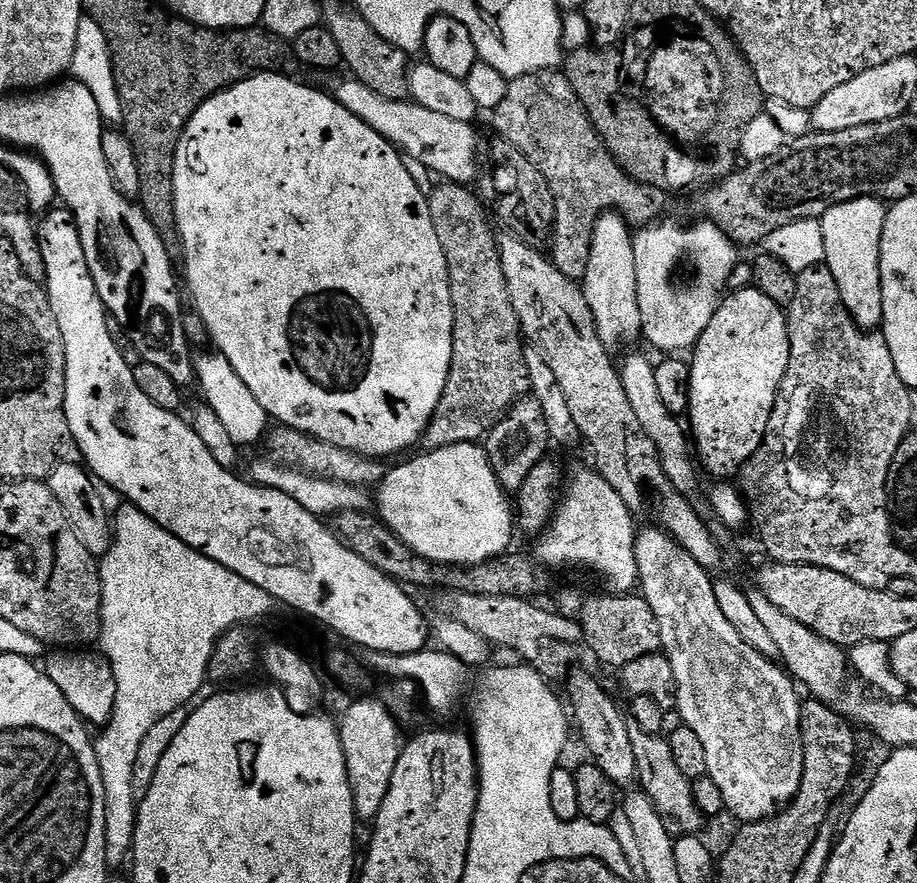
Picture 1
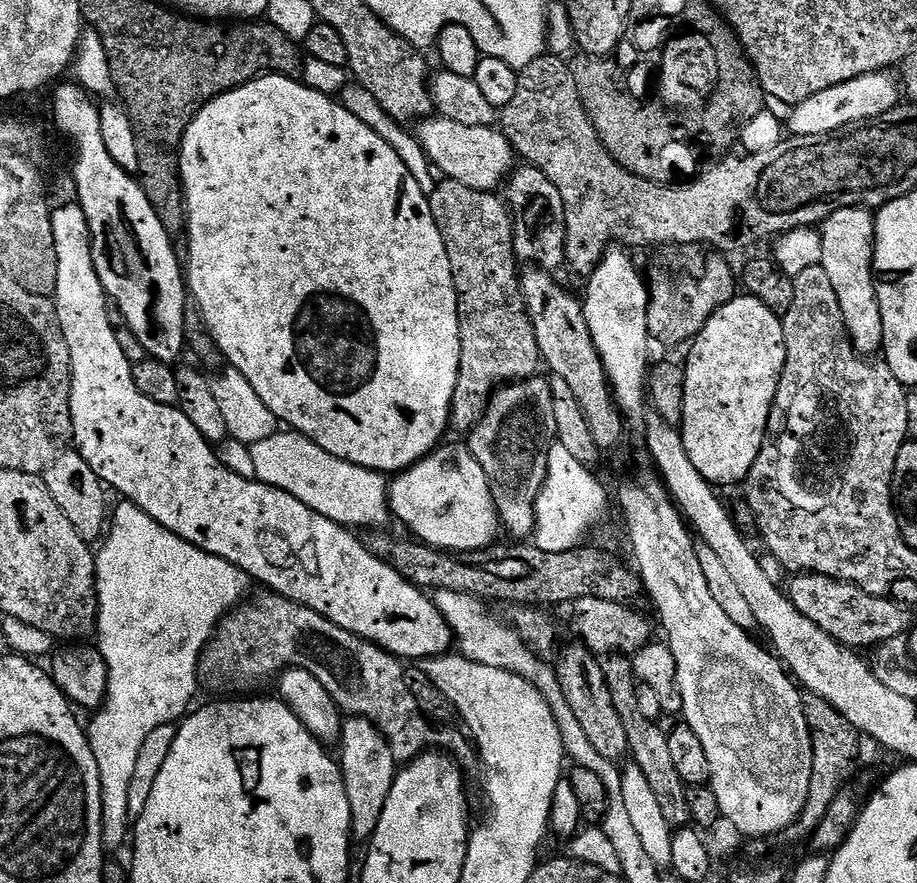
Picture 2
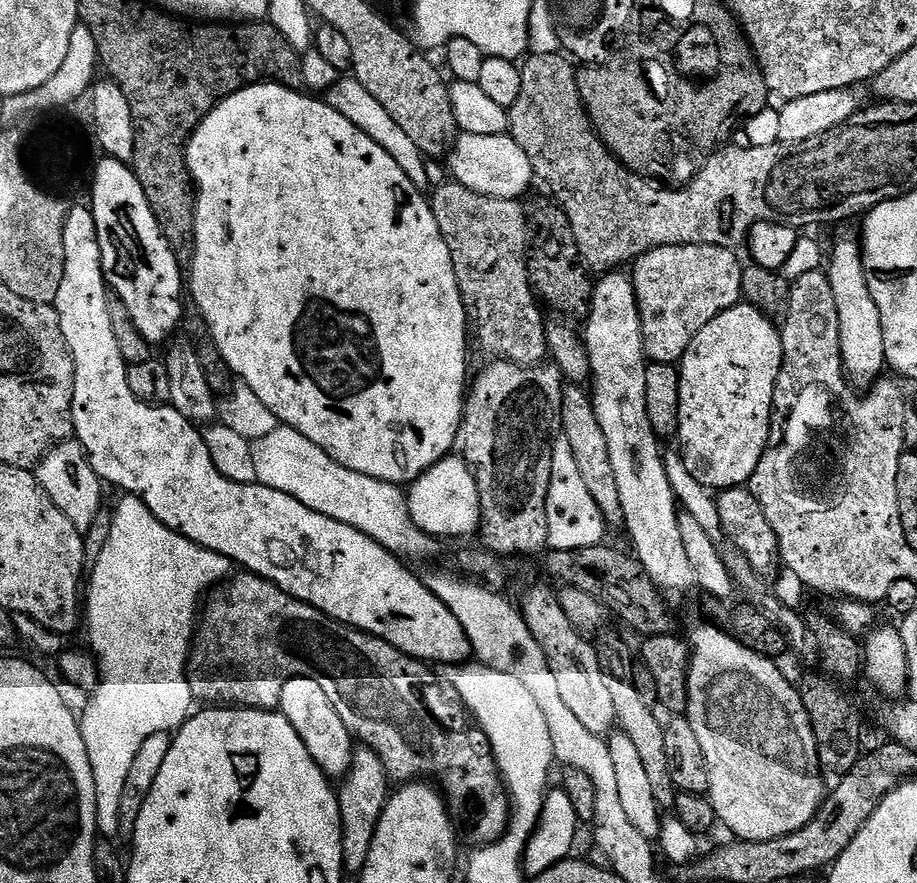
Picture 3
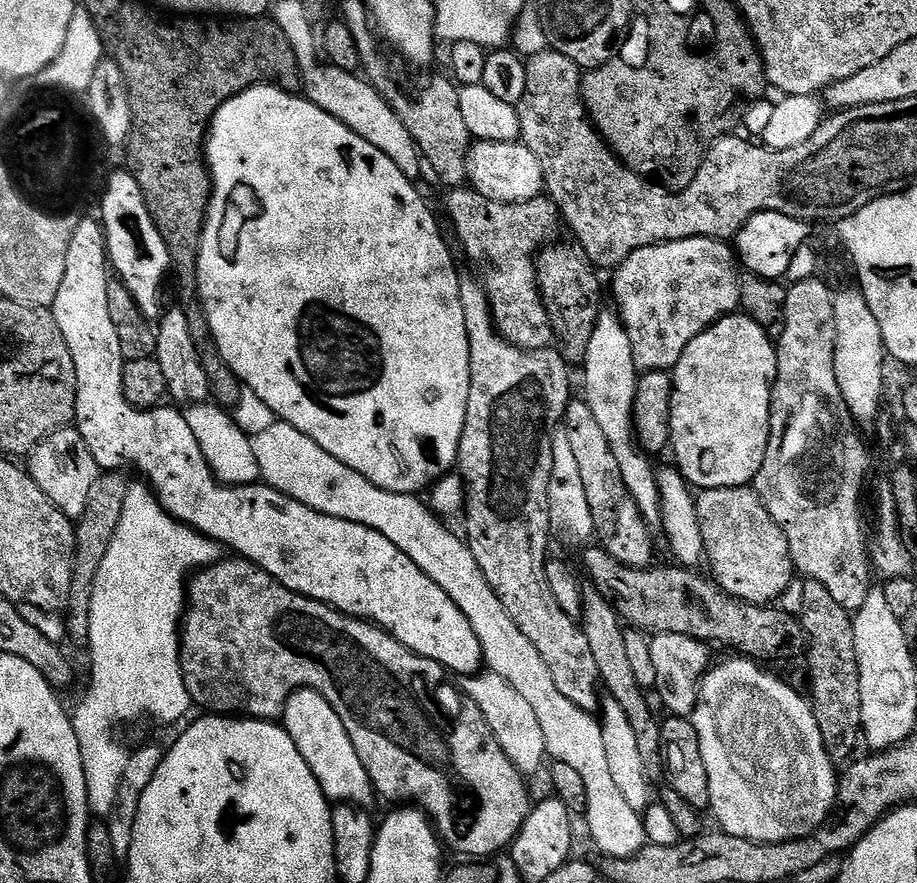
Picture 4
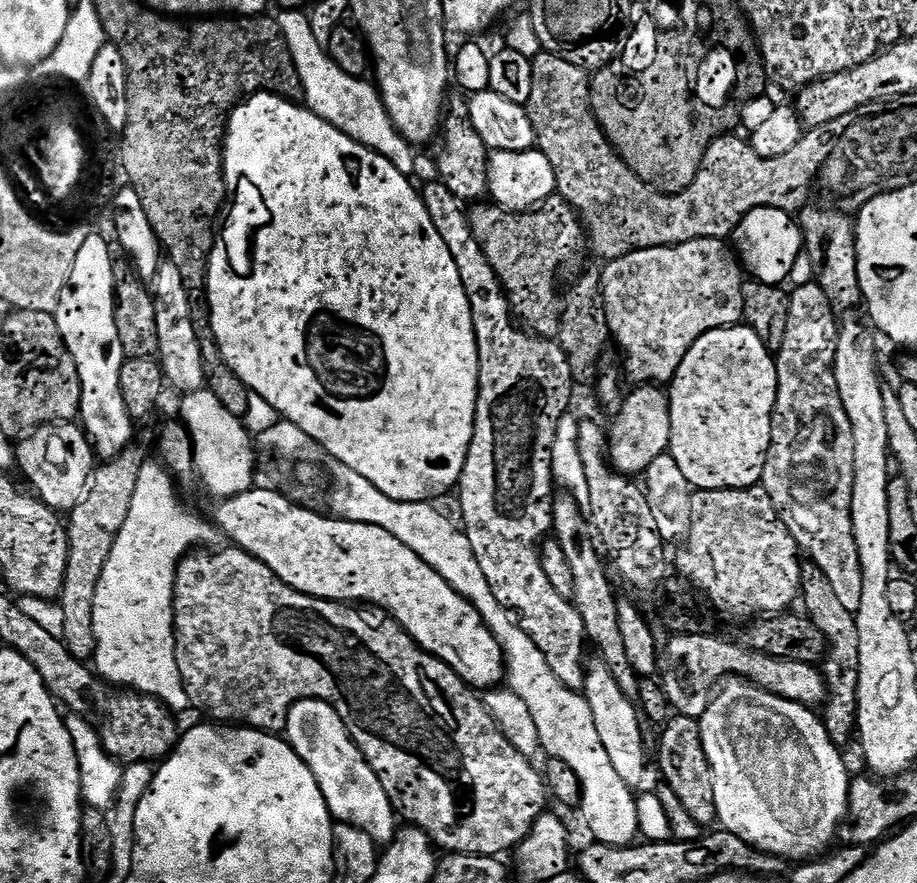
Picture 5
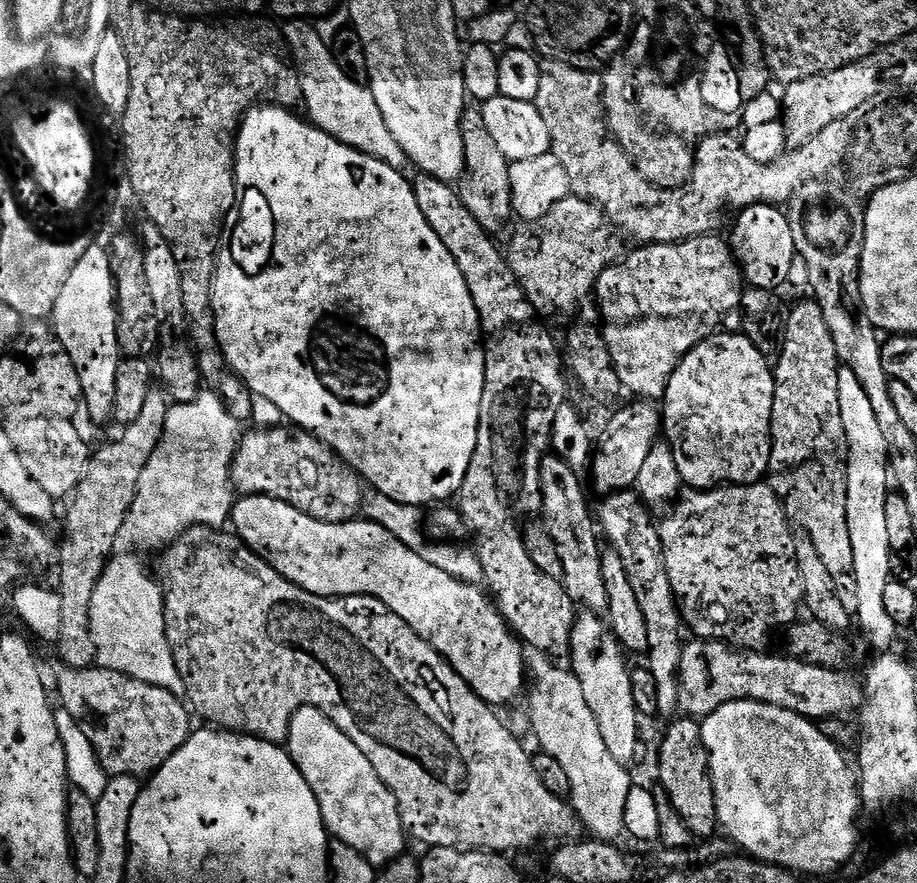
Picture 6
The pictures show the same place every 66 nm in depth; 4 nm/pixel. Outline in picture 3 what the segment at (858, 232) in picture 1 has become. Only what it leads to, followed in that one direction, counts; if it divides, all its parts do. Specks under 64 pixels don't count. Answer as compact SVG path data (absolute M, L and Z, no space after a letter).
M840 240L833 246L826 260L830 290L834 290L834 302L838 306L838 330L842 338L844 370L853 381L872 382L885 371L884 343L882 342L882 318L878 318L878 306L870 295L864 269L864 249L861 241Z

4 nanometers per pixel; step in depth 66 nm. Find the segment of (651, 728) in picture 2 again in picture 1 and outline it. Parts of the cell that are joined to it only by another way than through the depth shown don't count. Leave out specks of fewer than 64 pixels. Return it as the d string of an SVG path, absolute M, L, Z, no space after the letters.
M629 723L630 743L634 745L634 762L639 787L654 802L654 810L658 810L658 818L666 822L666 830L674 838L682 836L700 836L703 833L706 817L694 802L692 781L682 774L682 770L674 762L674 750L670 750L667 739L663 735L655 736L644 731L639 724Z

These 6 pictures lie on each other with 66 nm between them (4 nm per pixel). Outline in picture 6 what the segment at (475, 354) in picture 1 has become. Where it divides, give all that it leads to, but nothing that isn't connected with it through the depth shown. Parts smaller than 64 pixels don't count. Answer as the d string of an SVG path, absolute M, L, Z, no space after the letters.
M569 194L562 198L562 202L558 202L558 206L550 210L550 214L542 214L542 218L520 222L517 225L508 240L508 248L506 244L506 255L510 270L524 287L524 292L532 304L533 313L545 321L571 321L580 311L581 305L595 293L600 275L610 265L617 263L621 255L619 246L612 244L613 225L599 204L585 200L579 194Z

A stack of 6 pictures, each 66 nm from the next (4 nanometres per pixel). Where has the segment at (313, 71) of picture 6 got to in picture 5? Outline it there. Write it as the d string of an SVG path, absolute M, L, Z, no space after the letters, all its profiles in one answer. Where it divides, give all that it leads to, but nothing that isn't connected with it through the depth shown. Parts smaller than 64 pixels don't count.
M284 10L275 19L286 38L286 46L294 58L294 66L302 78L304 100L307 107L311 108L314 114L318 114L326 122L330 122L330 126L342 130L342 134L354 138L354 142L374 150L379 156L385 156L402 175L411 177L413 175L412 171L416 168L416 156L412 153L415 152L413 145L408 143L408 139L405 136L401 136L397 132L383 102L367 104L364 100L348 100L350 78L346 74L335 70L316 72L314 65L304 64L304 44L311 45L313 39L311 26L306 22L306 16L303 11Z

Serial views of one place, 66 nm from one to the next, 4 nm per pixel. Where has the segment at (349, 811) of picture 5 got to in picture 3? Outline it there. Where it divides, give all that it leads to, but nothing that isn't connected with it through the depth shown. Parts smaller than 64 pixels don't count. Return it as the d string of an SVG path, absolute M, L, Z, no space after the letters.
M296 676L293 680L287 680L282 686L279 711L283 712L290 726L298 730L310 754L320 763L320 769L329 778L347 776L348 768L352 765L354 737L342 722L342 718L338 718L338 710L330 706L330 698L326 698L326 693L322 690L322 686L318 686L318 682L305 676Z

